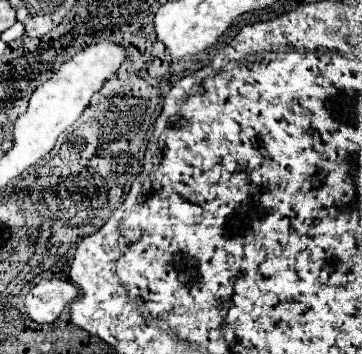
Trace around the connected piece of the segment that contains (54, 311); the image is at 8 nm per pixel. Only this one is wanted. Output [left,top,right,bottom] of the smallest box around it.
[25,280,79,324]

